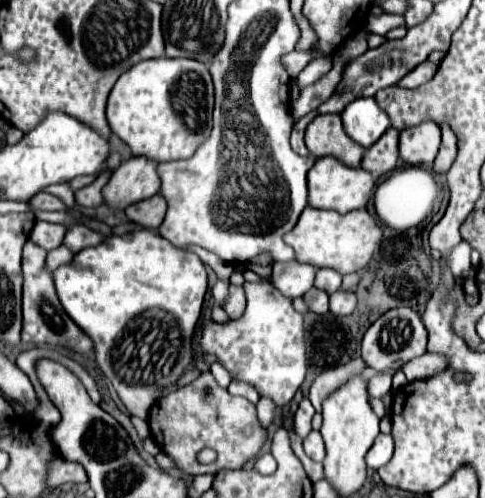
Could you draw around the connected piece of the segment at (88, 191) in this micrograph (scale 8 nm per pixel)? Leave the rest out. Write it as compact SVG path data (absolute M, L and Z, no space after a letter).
M106 168L106 170L102 170L102 172L98 174L98 178L96 178L90 186L80 188L80 190L76 192L76 202L78 202L80 206L84 206L84 208L98 208L98 206L102 206L102 204L104 204L102 188L108 184L110 174L112 174L112 172Z

